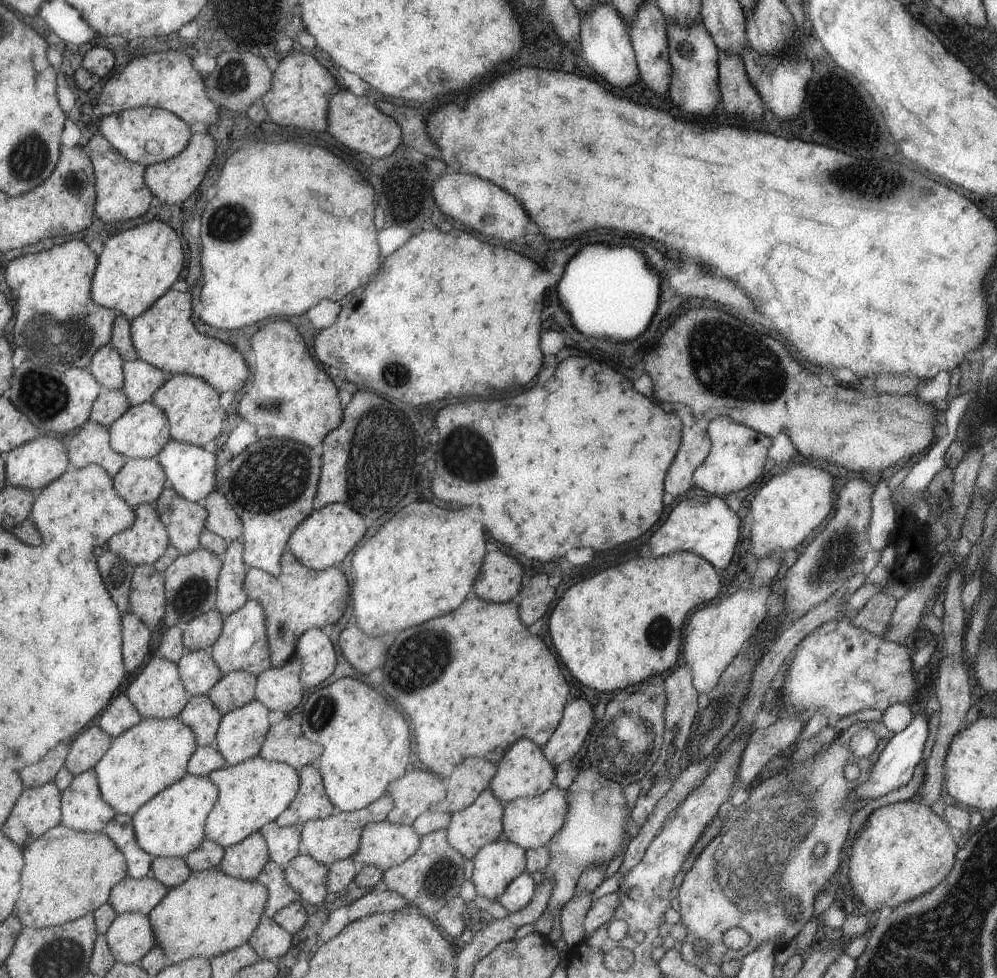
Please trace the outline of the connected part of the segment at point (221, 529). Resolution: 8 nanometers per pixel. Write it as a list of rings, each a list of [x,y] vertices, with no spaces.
[[[211,491],[200,503],[206,510],[205,529],[228,543],[233,541],[243,543],[241,520],[223,495]]]

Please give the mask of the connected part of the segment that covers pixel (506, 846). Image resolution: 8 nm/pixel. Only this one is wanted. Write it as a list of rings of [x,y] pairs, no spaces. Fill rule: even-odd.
[[[493,841],[482,846],[471,859],[472,881],[477,895],[493,902],[507,885],[526,870],[525,851],[509,841]]]

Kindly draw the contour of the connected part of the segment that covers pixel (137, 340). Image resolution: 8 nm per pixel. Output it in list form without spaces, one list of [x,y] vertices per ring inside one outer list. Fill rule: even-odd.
[[[167,289],[149,308],[130,320],[130,339],[139,359],[167,375],[184,374],[202,378],[219,394],[236,392],[247,380],[249,360],[241,357],[235,347],[213,337],[200,334],[191,323],[189,292]]]

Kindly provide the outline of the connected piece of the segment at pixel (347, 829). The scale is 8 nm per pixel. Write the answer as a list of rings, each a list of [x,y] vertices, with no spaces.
[[[383,793],[377,800],[356,811],[340,811],[336,815],[329,815],[324,819],[306,820],[300,831],[300,844],[302,852],[307,853],[313,860],[324,865],[330,865],[341,859],[352,857],[357,850],[362,828],[367,823],[385,821],[389,809],[394,807],[393,799]]]

